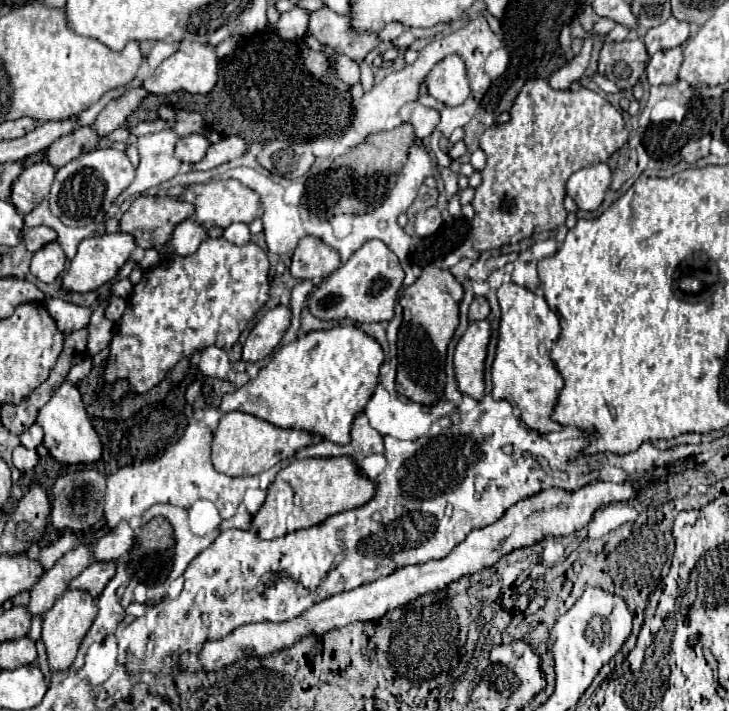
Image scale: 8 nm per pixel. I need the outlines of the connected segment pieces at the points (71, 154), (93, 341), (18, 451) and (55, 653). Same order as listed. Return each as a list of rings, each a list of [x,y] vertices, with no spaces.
[[[82,126],[82,128],[76,128],[72,134],[62,136],[54,144],[50,144],[44,152],[44,158],[54,168],[60,168],[60,166],[68,164],[70,160],[78,158],[82,152],[96,148],[98,140],[100,138],[92,132],[90,126]]]
[[[98,304],[98,308],[92,312],[92,318],[88,324],[88,356],[96,356],[110,344],[112,326],[114,324],[108,318],[104,318],[104,306]]]
[[[20,444],[20,446],[14,448],[14,456],[12,456],[12,460],[14,460],[14,466],[16,466],[18,470],[26,472],[26,470],[32,470],[32,468],[36,466],[36,462],[38,462],[38,454],[36,454],[34,450],[28,450],[28,448],[24,448],[24,446]]]
[[[66,590],[56,604],[42,616],[42,642],[46,646],[48,664],[52,670],[68,670],[76,658],[80,642],[96,616],[96,604],[88,592]]]

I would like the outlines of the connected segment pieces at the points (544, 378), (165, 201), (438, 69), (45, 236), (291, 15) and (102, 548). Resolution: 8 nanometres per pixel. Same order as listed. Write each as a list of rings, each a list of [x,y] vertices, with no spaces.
[[[502,284],[498,288],[498,302],[502,310],[496,356],[492,362],[492,398],[508,400],[520,412],[520,420],[528,430],[540,434],[562,430],[560,424],[550,420],[558,392],[562,388],[562,376],[556,372],[550,350],[560,334],[558,316],[548,308],[546,300],[538,292],[530,292],[518,284]]]
[[[140,196],[132,202],[132,206],[124,212],[122,220],[120,220],[120,232],[126,232],[130,236],[134,236],[136,246],[150,250],[150,248],[160,248],[168,242],[174,226],[186,218],[190,218],[194,214],[194,206],[176,198],[168,198],[168,196]]]
[[[450,54],[440,60],[424,80],[428,94],[444,106],[458,106],[470,96],[466,78],[466,64],[458,54]]]
[[[46,226],[30,228],[24,234],[24,238],[22,238],[22,242],[26,244],[26,250],[28,252],[36,252],[36,250],[40,250],[44,244],[48,244],[52,240],[56,240],[56,232],[52,228],[46,228]]]
[[[298,6],[292,8],[290,12],[284,12],[276,26],[278,34],[284,40],[296,40],[296,42],[300,42],[304,38],[306,28],[308,28],[308,12]]]
[[[122,522],[92,546],[92,556],[94,560],[116,560],[126,554],[132,544],[132,528],[128,526],[128,522]]]

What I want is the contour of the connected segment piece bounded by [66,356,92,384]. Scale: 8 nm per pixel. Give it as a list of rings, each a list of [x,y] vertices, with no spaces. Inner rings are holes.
[[[86,356],[80,364],[76,364],[76,366],[68,372],[66,382],[70,382],[70,384],[78,384],[82,378],[86,378],[86,376],[90,374],[90,370],[92,370],[92,358]]]

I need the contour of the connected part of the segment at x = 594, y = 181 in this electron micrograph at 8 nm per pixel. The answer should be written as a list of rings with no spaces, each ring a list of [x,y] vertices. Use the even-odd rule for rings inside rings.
[[[594,164],[576,170],[566,184],[566,194],[578,204],[580,210],[598,210],[610,188],[610,168],[608,164]]]

